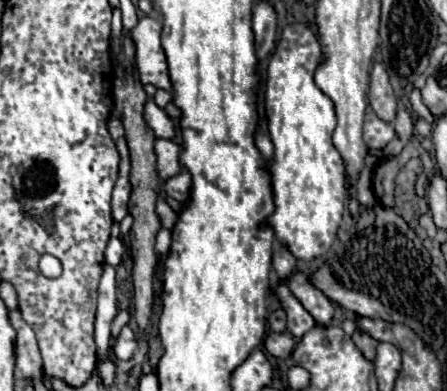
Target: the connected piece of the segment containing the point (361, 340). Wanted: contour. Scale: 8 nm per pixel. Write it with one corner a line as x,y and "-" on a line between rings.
355,332
351,336
351,340
355,342
355,346
361,350
361,354
367,358
367,360
375,360
375,348
377,348
377,340
373,340
371,336
367,334
361,334
361,332

